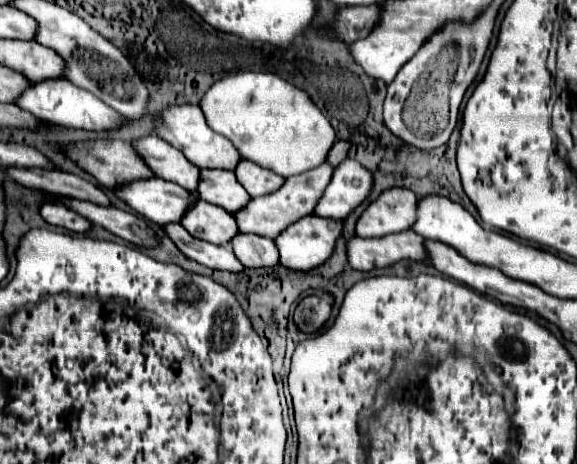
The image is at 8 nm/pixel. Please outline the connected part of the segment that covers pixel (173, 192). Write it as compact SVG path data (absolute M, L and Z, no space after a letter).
M159 177L135 179L133 183L115 187L113 191L133 211L137 211L147 221L157 225L179 221L181 215L191 205L191 201L199 197L197 191L187 191Z

